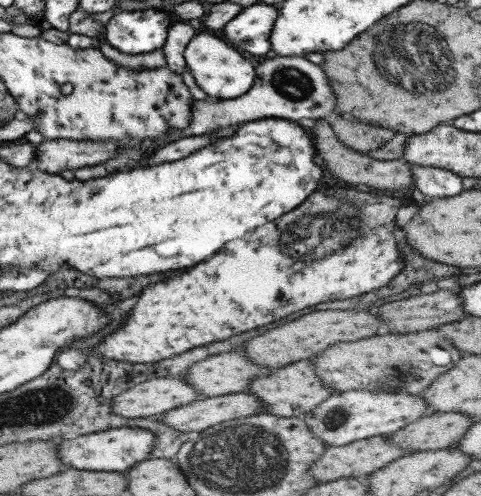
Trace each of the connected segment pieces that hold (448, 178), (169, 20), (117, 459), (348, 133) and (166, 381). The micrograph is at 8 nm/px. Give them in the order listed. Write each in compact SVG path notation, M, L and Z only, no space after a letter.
M408 164L411 169L413 186L426 196L455 196L463 192L461 177L441 168Z
M147 8L145 10L121 11L115 13L106 22L104 29L104 40L115 48L117 52L123 54L145 54L161 48L166 39L167 29L173 24L175 18L165 14L165 10L157 8Z
M110 428L60 441L59 460L65 468L122 473L139 461L147 459L149 451L153 449L153 443L155 434L145 428Z
M336 116L335 121L330 125L334 135L343 145L363 154L369 154L369 151L386 144L395 134L393 129L371 126L338 116L339 118Z
M169 376L169 378L155 378L155 380L141 382L139 386L131 386L129 390L117 394L113 398L113 402L111 402L111 412L117 414L117 416L125 416L125 418L158 417L164 411L183 406L199 398L201 398L199 392L195 392L181 378L173 376Z

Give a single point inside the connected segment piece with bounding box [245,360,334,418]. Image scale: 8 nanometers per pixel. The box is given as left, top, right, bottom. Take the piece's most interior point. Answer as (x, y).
(293, 390)

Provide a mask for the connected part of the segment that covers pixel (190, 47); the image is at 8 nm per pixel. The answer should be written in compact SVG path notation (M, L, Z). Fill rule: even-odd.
M198 29L183 49L183 58L199 90L206 94L207 99L213 101L234 99L245 94L251 88L255 78L253 66L242 56L241 52L225 44L213 31Z

